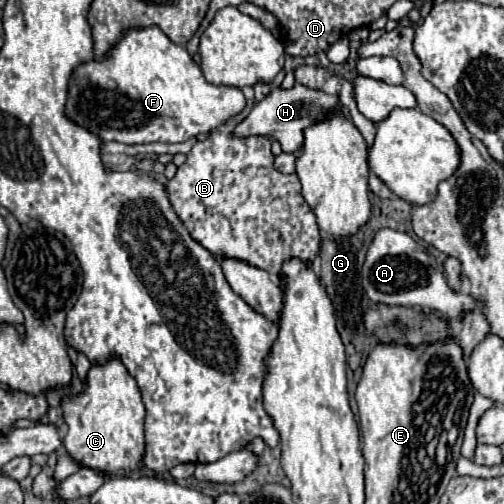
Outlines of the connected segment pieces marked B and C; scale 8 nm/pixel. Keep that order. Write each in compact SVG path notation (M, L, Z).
M212 132L204 142L194 144L186 156L186 162L178 168L176 176L166 184L166 188L176 214L196 242L218 258L236 258L254 268L274 272L282 290L286 290L282 264L290 258L312 264L320 252L320 230L314 212L310 212L310 206L306 200L302 200L302 184L298 184L296 174L288 176L274 168L270 140L266 136L242 138L234 136L232 132Z
M118 360L92 366L84 392L70 400L62 400L62 408L68 424L64 448L74 462L94 468L104 476L128 476L142 466L142 456L146 452L146 408L134 378Z

